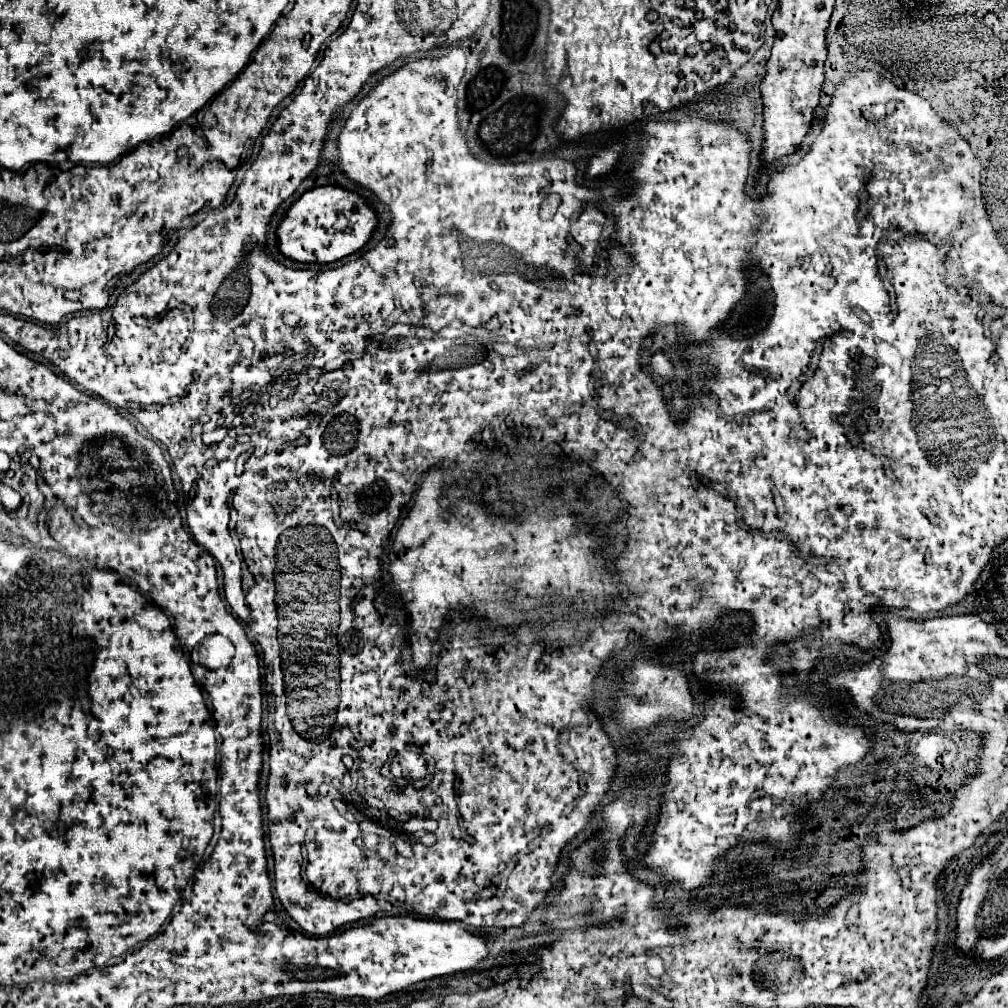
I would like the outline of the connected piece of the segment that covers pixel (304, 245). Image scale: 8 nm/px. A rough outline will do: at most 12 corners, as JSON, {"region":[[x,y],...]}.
{"region":[[335,185],[307,191],[277,229],[281,253],[333,263],[363,249],[379,215]]}

